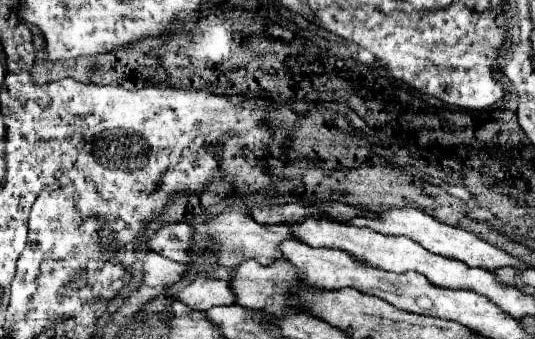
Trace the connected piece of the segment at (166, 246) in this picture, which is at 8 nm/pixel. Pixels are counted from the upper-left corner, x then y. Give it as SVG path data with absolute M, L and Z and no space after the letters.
M176 222L176 224L166 224L162 230L158 230L150 240L148 248L156 254L162 254L170 260L176 260L180 264L190 264L192 262L192 236L194 228L186 222Z

